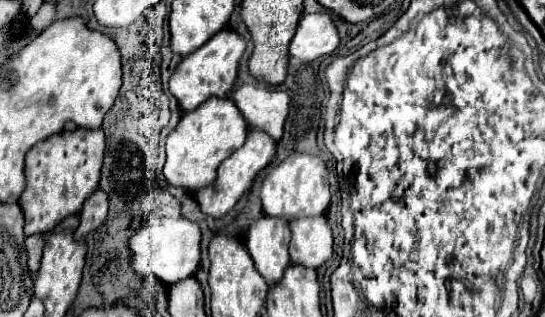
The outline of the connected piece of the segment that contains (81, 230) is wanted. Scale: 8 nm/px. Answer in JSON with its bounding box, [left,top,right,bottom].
[75,189,107,239]

